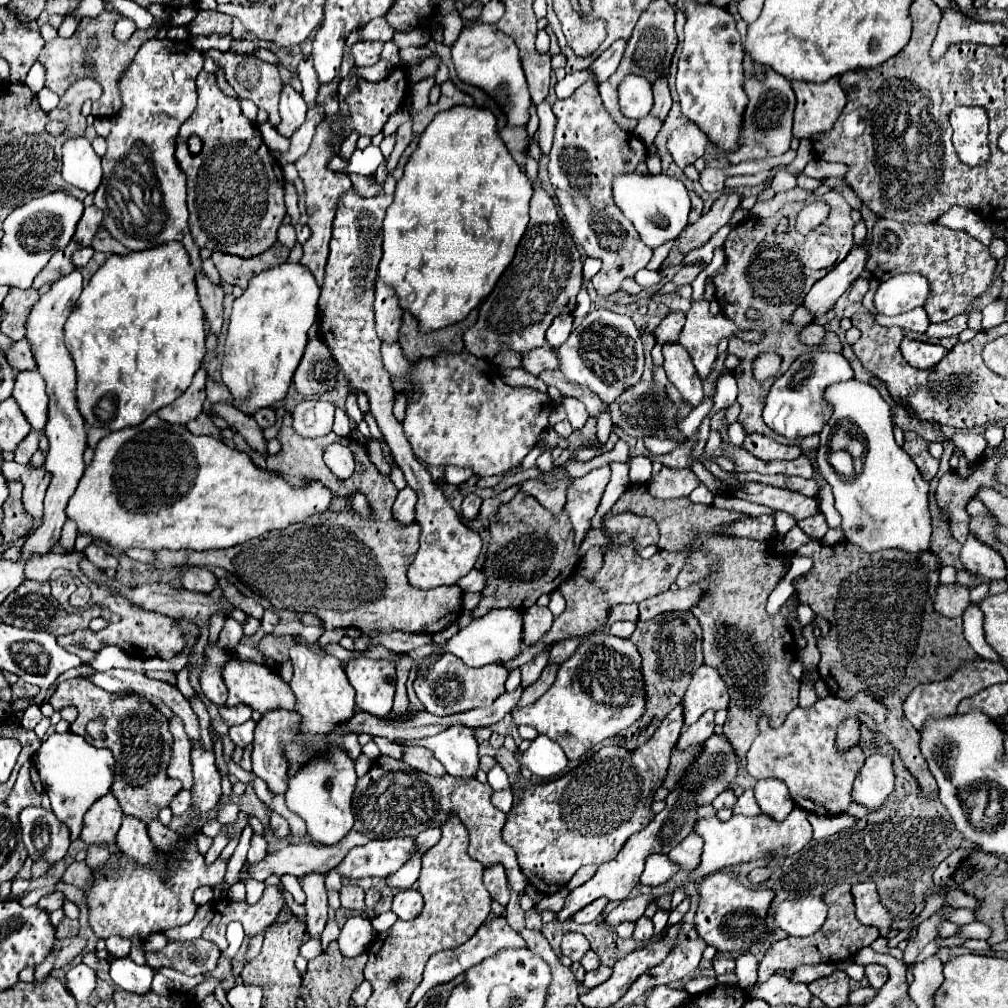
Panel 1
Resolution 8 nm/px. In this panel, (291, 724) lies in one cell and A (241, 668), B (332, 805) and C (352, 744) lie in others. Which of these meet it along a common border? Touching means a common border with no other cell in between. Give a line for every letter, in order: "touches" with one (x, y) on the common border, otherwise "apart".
A: touches (278, 708)
B: touches (284, 781)
C: apart

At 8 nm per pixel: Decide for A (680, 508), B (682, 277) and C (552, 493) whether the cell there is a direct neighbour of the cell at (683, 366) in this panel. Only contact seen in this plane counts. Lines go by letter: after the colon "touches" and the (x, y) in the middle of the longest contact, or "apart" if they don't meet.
A: apart
B: apart
C: apart

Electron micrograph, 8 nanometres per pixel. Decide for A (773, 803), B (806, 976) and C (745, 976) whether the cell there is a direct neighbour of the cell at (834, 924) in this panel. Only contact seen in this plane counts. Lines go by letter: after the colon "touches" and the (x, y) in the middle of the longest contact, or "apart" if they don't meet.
A: apart
B: touches (815, 965)
C: touches (756, 973)

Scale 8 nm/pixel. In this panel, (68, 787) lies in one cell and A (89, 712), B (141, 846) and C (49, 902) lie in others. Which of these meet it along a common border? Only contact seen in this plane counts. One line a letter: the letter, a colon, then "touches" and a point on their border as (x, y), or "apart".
A: touches (99, 747)
B: apart
C: apart

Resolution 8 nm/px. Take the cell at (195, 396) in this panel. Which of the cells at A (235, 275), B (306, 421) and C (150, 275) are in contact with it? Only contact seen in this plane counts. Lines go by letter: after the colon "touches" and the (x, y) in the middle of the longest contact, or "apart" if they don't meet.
A: apart
B: apart
C: touches (181, 394)

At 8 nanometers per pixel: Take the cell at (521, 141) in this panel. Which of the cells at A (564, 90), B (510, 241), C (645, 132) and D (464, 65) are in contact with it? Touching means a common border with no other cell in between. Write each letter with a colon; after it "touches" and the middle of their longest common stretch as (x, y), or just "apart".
A: apart
B: touches (503, 141)
C: apart
D: touches (517, 126)

